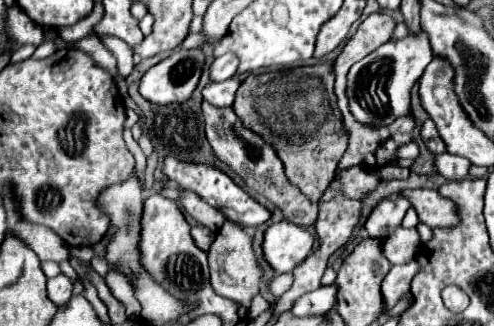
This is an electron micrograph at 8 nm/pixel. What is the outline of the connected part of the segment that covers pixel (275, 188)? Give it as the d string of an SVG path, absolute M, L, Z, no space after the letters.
M206 100L202 102L202 114L206 120L206 138L214 150L214 154L228 164L240 178L244 178L246 186L264 194L270 202L274 202L284 218L296 226L310 226L314 224L314 218L318 216L318 204L312 204L310 200L306 200L306 196L288 182L288 178L284 176L284 168L280 158L274 154L274 148L268 146L266 142L262 142L262 138L258 138L258 134L246 130L240 122L240 118L234 114L234 110L218 110L216 106L210 106Z

